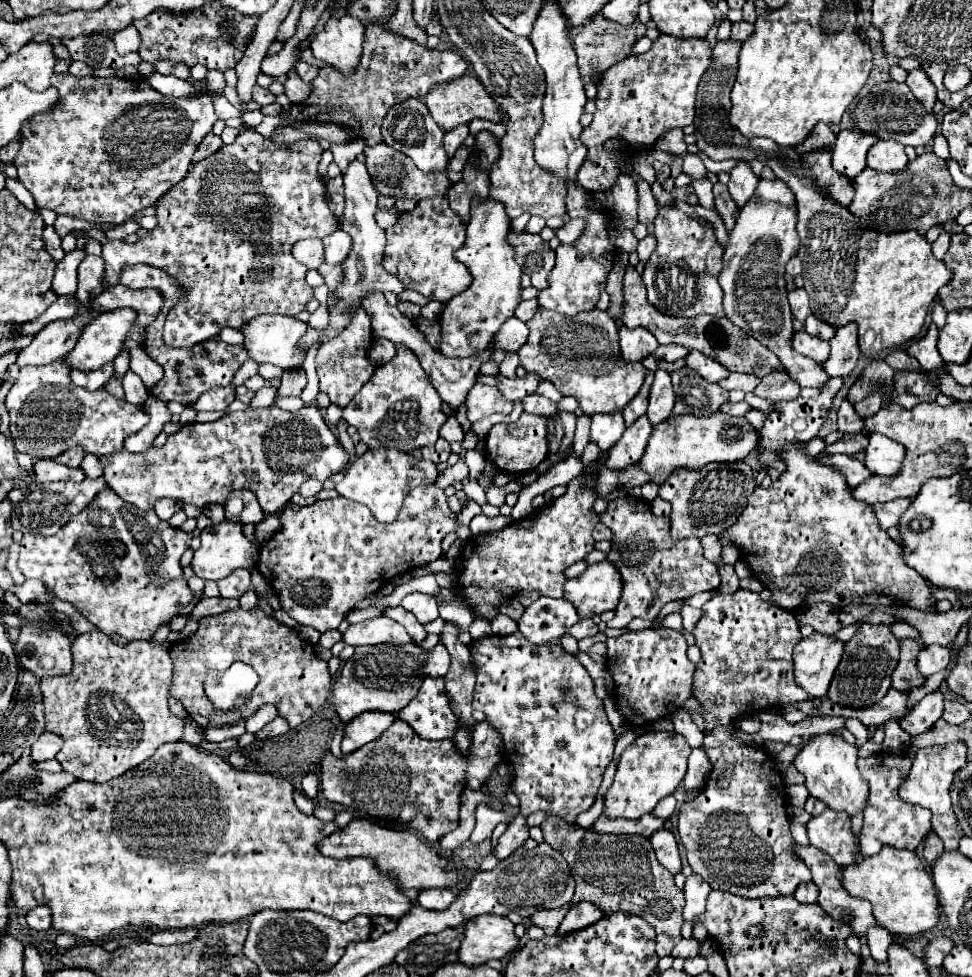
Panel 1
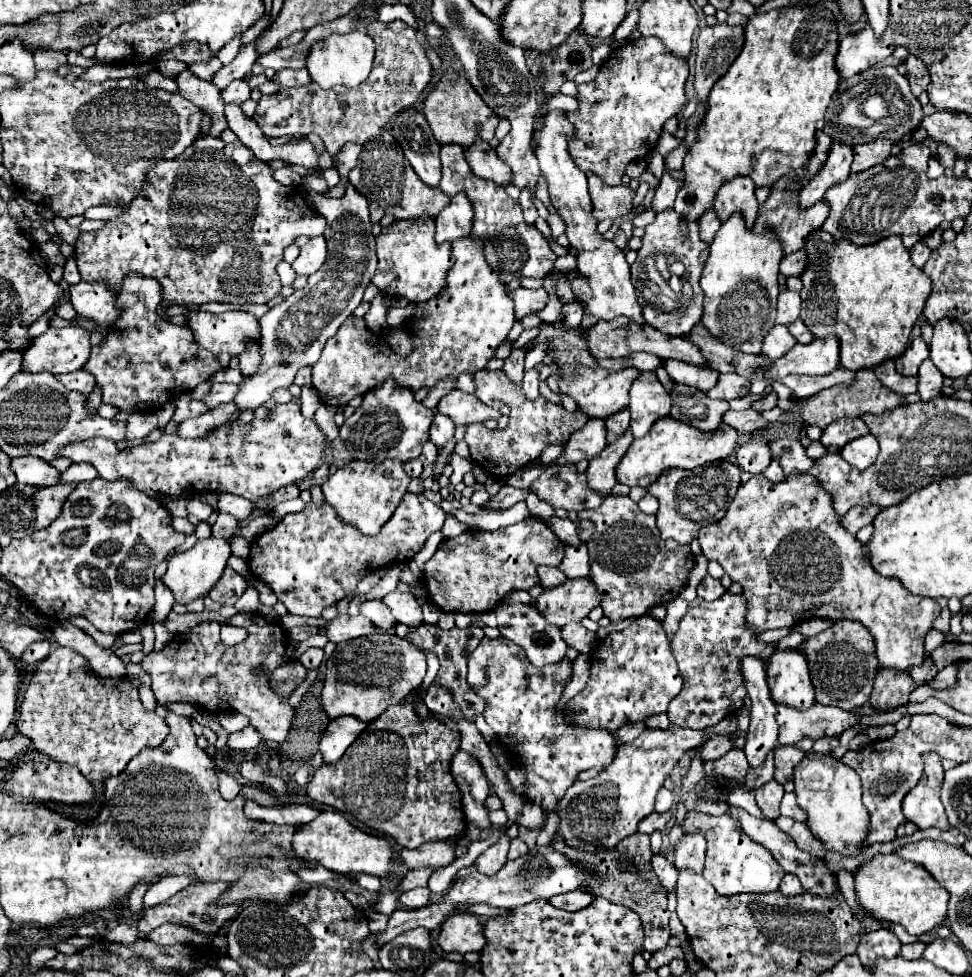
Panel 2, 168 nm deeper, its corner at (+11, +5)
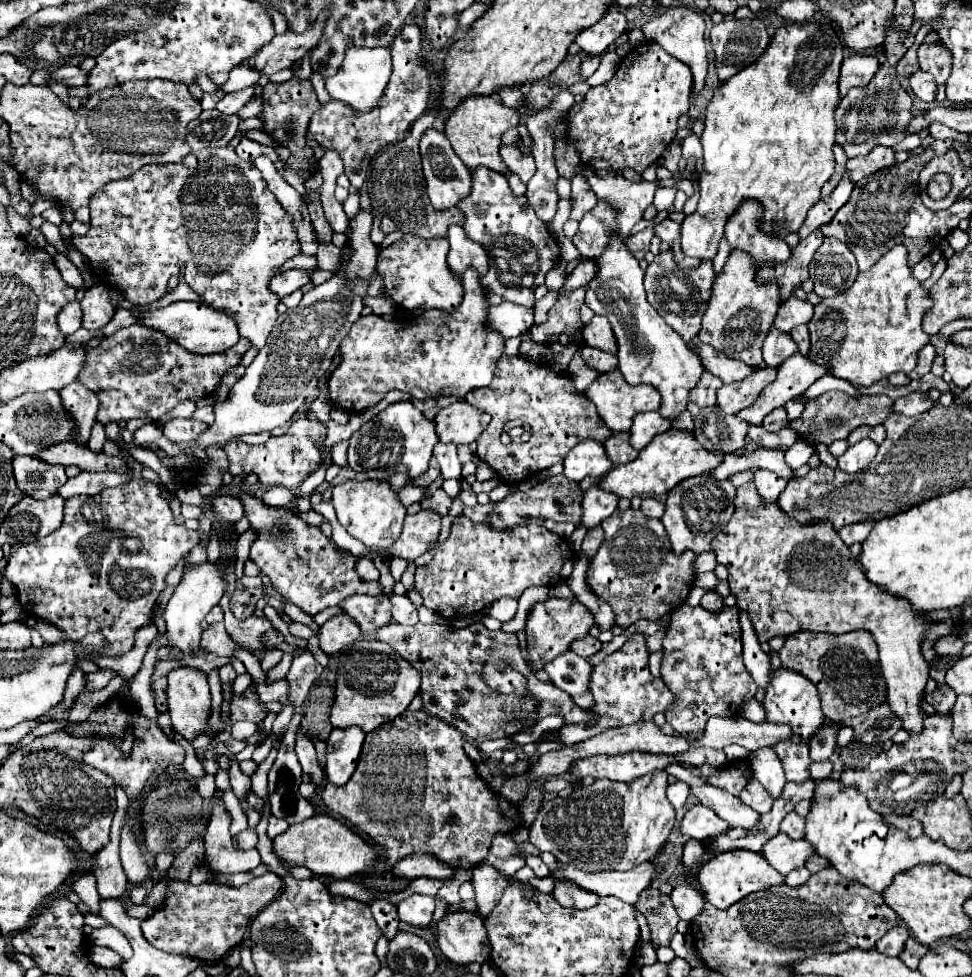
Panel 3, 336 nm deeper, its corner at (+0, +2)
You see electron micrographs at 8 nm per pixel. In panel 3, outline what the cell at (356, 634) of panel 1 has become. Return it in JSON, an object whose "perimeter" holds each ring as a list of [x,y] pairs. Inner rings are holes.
{"perimeter":[[[345,613],[331,617],[325,625],[321,625],[319,633],[319,647],[327,655],[335,655],[341,649],[353,645],[359,639],[359,627],[355,627],[355,621],[347,617]]]}

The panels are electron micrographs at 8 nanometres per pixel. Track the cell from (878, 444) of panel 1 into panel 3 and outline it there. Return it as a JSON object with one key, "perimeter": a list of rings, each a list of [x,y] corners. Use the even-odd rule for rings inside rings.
{"perimeter":[[[861,439],[859,443],[851,445],[837,461],[839,461],[839,469],[847,471],[847,473],[857,473],[861,469],[865,469],[873,457],[877,453],[877,445],[871,439]]]}

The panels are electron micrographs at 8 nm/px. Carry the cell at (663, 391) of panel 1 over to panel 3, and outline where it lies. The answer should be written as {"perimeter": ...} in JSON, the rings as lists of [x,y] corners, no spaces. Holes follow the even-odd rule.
{"perimeter":[[[657,411],[639,413],[639,417],[635,417],[631,427],[631,447],[635,451],[641,451],[655,435],[665,433],[667,429],[671,429],[671,425],[667,425],[667,421],[663,421],[663,417]]]}

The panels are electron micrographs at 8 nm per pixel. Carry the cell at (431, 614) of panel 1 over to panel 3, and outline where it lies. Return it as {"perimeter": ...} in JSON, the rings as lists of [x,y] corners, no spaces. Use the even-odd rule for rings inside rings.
{"perimeter":[[[391,595],[391,619],[399,625],[415,625],[419,621],[417,617],[417,609],[413,607],[413,603],[409,601],[409,597],[399,597],[399,595]]]}

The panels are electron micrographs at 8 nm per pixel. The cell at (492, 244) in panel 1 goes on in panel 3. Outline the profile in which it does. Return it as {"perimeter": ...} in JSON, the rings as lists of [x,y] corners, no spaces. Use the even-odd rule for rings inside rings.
{"perimeter":[[[465,273],[461,277],[465,297],[453,313],[439,313],[439,311],[425,311],[423,315],[409,319],[409,321],[387,321],[379,315],[361,317],[353,327],[351,333],[343,339],[341,351],[343,359],[339,367],[329,377],[329,399],[333,405],[339,405],[347,411],[363,411],[367,407],[377,405],[389,391],[397,389],[409,393],[415,399],[429,399],[441,395],[453,395],[463,399],[469,391],[481,389],[491,385],[495,373],[495,361],[503,355],[505,339],[499,333],[489,331],[485,327],[487,319],[487,303],[483,297],[483,287],[475,273]]]}

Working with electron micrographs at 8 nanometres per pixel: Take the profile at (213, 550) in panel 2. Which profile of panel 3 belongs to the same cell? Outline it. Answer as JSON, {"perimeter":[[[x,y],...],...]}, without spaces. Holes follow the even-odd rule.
{"perimeter":[[[219,559],[217,563],[201,563],[201,565],[193,565],[181,579],[181,583],[177,585],[173,597],[169,599],[163,619],[167,625],[167,639],[169,639],[169,647],[179,649],[183,653],[189,653],[193,649],[199,649],[199,641],[201,641],[201,633],[203,633],[203,621],[205,615],[219,603],[219,599],[225,593],[225,579],[223,579],[223,561]]]}

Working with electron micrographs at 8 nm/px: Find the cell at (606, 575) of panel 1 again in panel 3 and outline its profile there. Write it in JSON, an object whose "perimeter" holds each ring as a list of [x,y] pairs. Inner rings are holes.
{"perimeter":[[[547,599],[543,603],[535,603],[527,615],[525,623],[525,635],[527,635],[527,649],[529,649],[529,669],[541,671],[549,661],[569,651],[569,645],[575,639],[583,639],[589,629],[593,627],[593,615],[589,609],[571,599]]]}

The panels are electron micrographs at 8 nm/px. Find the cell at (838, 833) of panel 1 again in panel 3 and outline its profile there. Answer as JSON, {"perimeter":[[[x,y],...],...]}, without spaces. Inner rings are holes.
{"perimeter":[[[785,833],[775,835],[773,839],[769,839],[763,849],[761,855],[767,859],[767,863],[777,869],[779,875],[789,875],[793,869],[803,867],[805,859],[811,857],[811,847],[807,845],[807,841],[791,841],[785,837]]]}

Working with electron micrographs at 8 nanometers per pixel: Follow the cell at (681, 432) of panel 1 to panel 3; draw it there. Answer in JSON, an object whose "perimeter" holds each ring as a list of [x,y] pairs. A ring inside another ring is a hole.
{"perimeter":[[[669,429],[667,433],[661,433],[655,437],[645,449],[639,451],[637,459],[627,465],[613,467],[601,481],[599,487],[607,493],[613,493],[617,497],[653,497],[657,501],[665,501],[669,489],[679,485],[683,479],[709,473],[723,461],[723,453],[705,453],[705,449],[699,449],[699,443],[695,435],[689,435],[679,429]]]}

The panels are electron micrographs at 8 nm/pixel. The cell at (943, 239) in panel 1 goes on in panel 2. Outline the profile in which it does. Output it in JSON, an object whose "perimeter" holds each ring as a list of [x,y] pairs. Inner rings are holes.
{"perimeter":[[[916,242],[916,244],[912,246],[912,262],[914,262],[918,268],[922,268],[922,266],[928,262],[930,252],[932,252],[932,250],[928,248],[926,242]]]}

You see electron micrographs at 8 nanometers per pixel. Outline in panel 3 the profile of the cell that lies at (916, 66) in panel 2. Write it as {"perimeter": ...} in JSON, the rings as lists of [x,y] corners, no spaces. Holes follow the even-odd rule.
{"perimeter":[[[923,43],[919,47],[919,67],[921,71],[933,73],[937,83],[943,85],[947,81],[947,77],[951,75],[951,53],[947,51],[947,47],[943,43]]]}

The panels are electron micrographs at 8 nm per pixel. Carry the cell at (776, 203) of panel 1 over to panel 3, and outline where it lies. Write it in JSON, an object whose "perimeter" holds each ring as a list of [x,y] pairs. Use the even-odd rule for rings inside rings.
{"perimeter":[[[731,253],[727,265],[715,277],[713,293],[707,311],[703,315],[699,341],[711,345],[725,357],[741,359],[757,367],[763,363],[761,359],[763,337],[771,329],[771,321],[775,319],[777,311],[779,311],[779,293],[775,293],[775,285],[759,287],[749,257],[743,257],[743,253]]]}

